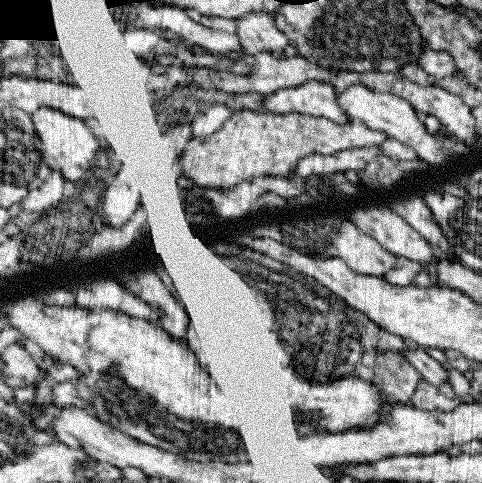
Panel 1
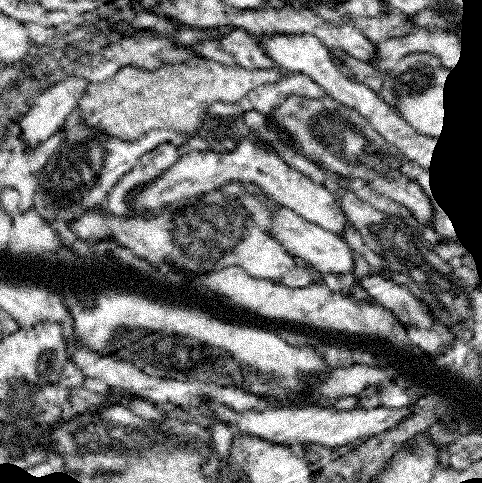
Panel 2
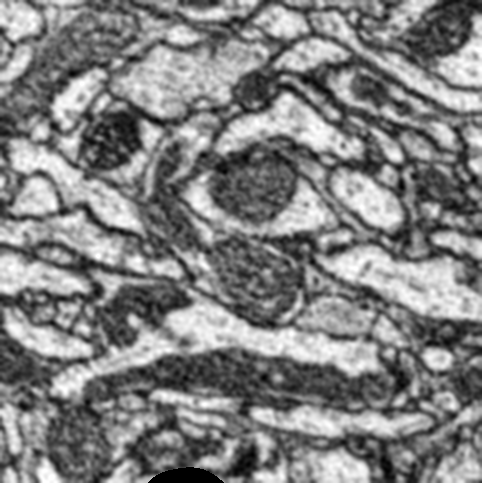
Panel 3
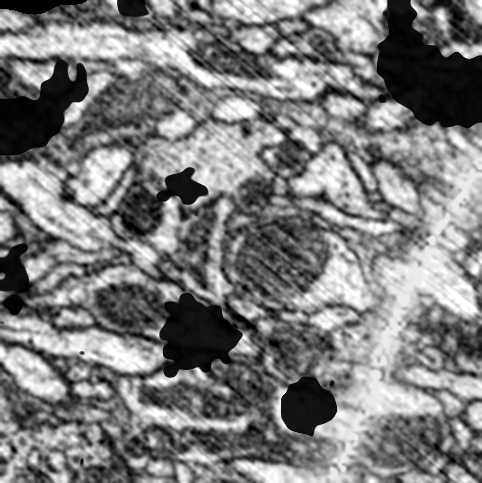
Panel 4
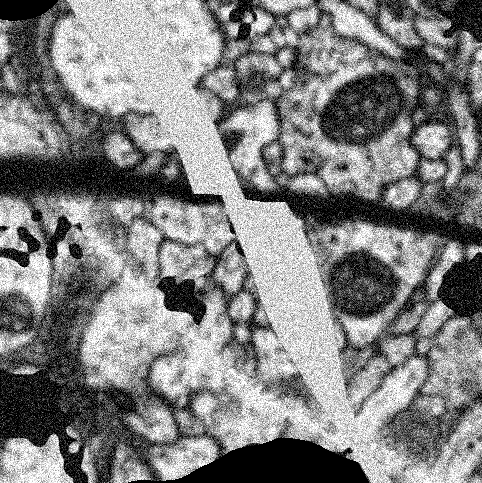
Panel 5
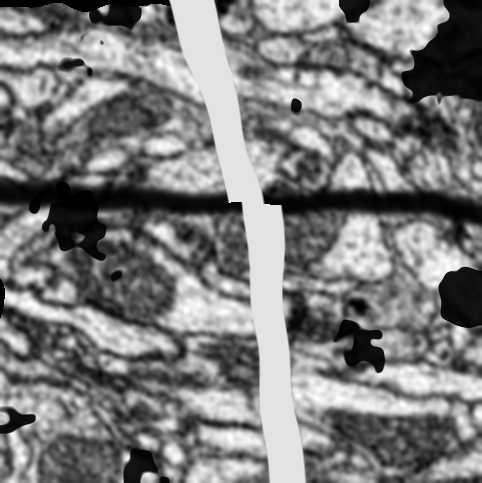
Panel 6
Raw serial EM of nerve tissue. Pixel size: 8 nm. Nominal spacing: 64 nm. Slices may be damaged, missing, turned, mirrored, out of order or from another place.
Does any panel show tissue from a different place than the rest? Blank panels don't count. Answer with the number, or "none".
5

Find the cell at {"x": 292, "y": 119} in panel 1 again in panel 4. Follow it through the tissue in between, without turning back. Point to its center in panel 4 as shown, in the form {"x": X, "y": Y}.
{"x": 219, "y": 160}

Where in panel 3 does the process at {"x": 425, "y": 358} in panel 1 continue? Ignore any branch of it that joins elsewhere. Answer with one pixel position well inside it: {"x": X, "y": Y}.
{"x": 385, "y": 330}

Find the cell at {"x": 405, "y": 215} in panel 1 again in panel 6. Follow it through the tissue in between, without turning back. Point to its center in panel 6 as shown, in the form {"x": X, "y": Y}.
{"x": 351, "y": 182}

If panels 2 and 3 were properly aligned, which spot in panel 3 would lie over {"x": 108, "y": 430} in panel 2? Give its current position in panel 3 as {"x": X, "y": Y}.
{"x": 166, "y": 442}

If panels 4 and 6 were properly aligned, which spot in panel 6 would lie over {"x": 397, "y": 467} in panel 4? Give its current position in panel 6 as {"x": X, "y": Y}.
{"x": 401, "y": 467}

